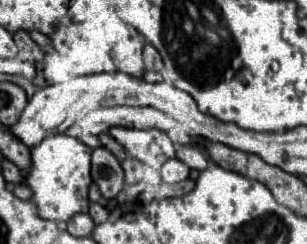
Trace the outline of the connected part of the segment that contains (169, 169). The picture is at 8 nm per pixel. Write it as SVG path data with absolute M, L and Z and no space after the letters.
M169 159L163 167L161 167L161 177L165 183L179 183L185 181L189 177L189 167L185 163L181 163L179 159Z

